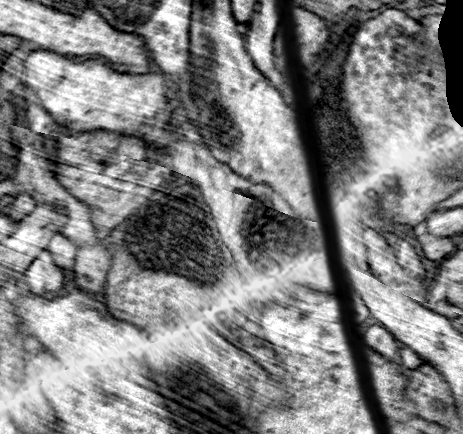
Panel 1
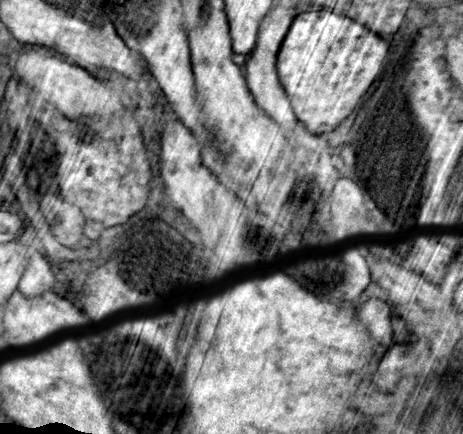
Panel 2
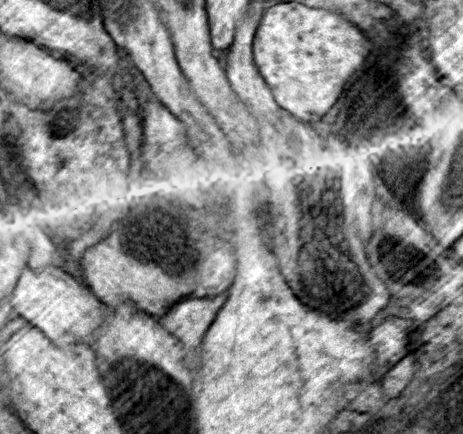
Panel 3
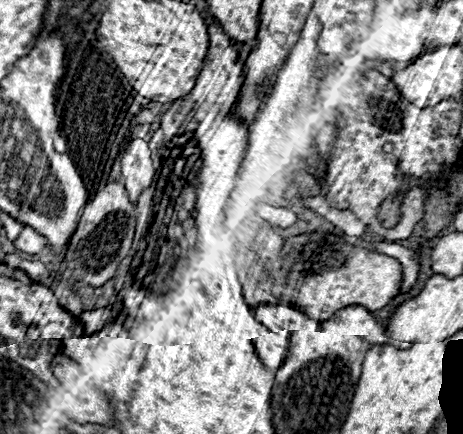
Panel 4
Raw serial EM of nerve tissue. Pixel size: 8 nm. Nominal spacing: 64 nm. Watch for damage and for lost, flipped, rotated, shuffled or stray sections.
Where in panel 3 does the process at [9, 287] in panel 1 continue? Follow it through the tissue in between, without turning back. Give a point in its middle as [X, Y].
[3, 313]

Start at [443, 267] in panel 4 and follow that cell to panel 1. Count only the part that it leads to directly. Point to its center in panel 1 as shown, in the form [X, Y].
[46, 277]

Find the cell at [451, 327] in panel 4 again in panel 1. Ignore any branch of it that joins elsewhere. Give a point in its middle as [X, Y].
[76, 329]

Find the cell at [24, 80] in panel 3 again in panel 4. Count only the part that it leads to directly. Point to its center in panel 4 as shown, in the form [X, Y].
[436, 76]

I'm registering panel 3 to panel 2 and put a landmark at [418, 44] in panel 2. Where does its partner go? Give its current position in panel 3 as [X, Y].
[404, 35]

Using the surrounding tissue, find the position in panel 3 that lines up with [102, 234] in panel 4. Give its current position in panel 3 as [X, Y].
[398, 251]

